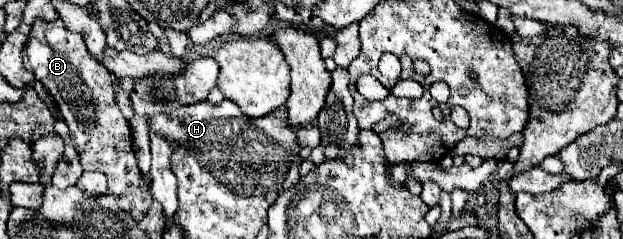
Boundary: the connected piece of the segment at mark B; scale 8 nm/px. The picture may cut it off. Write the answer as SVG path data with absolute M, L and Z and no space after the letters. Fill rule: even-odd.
M61 19L53 23L35 21L23 49L23 65L35 73L35 77L55 99L55 105L69 127L83 169L103 171L109 179L109 193L117 197L119 207L131 213L135 221L141 221L153 199L149 191L143 189L141 171L131 147L129 123L115 103L111 73L101 63L91 59L83 35L67 31Z

